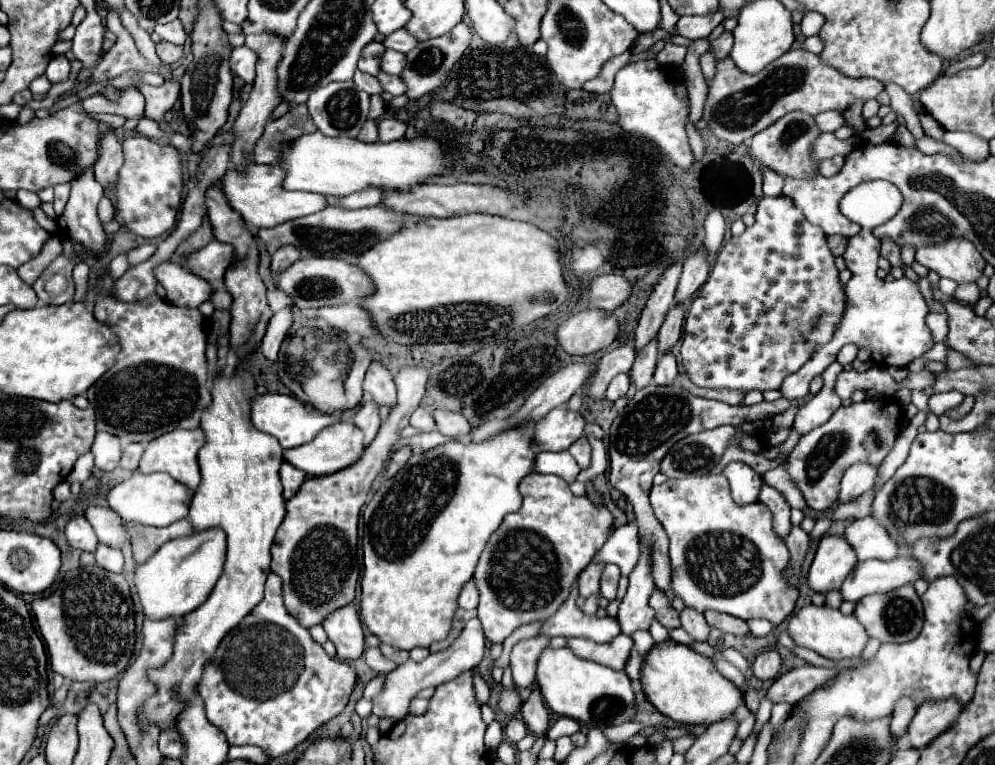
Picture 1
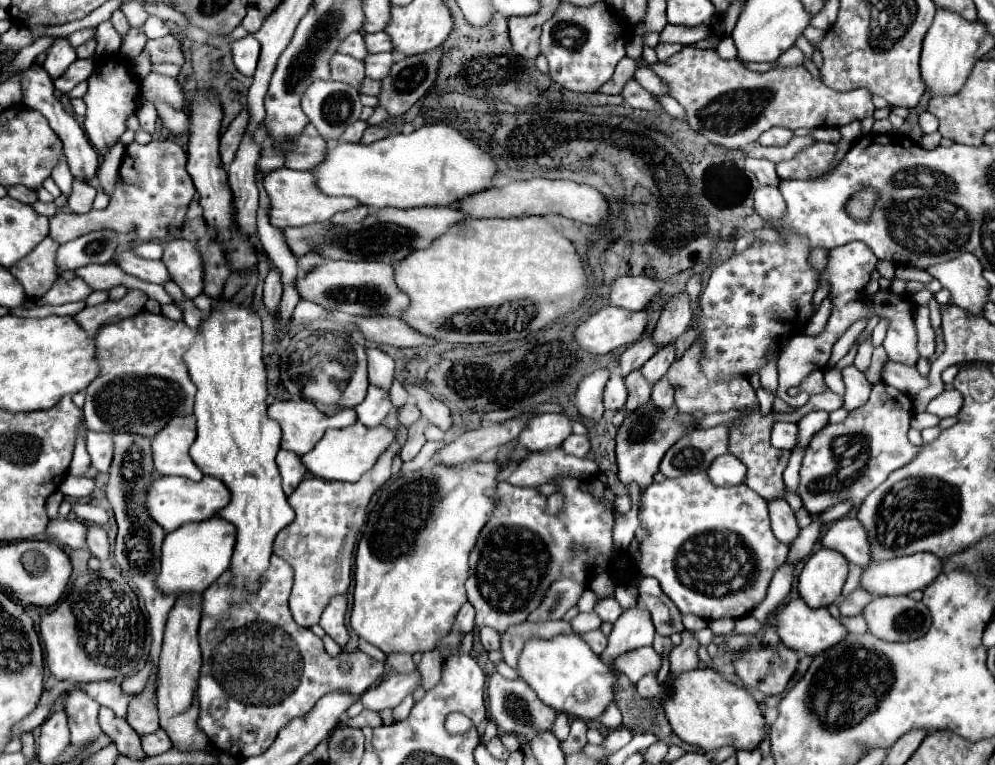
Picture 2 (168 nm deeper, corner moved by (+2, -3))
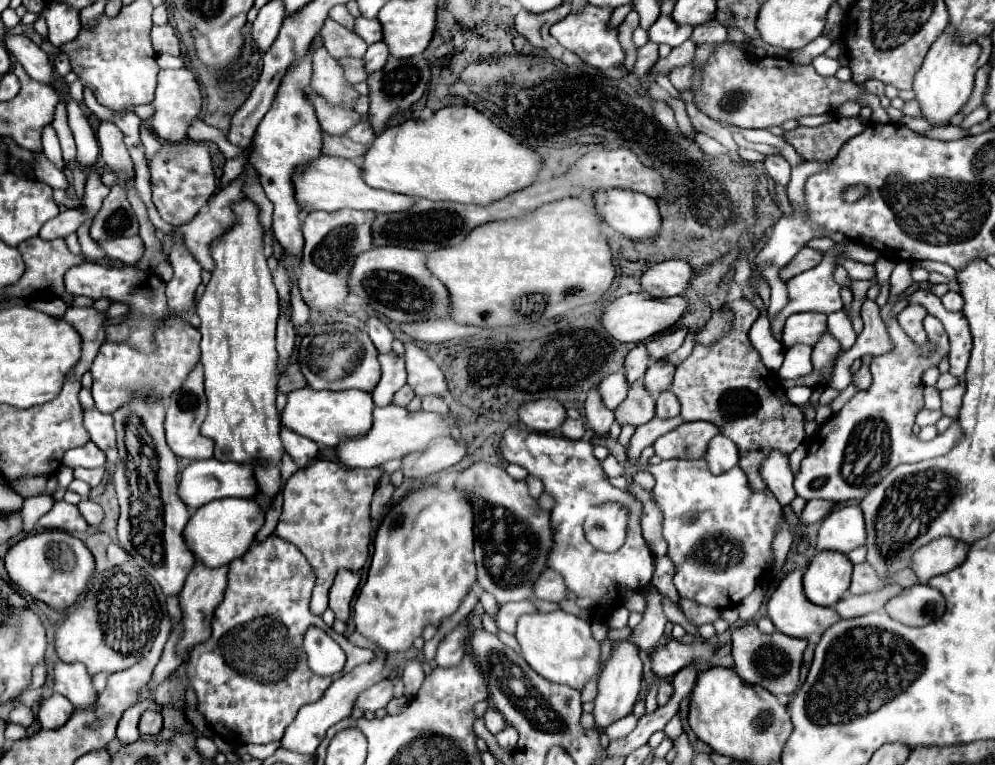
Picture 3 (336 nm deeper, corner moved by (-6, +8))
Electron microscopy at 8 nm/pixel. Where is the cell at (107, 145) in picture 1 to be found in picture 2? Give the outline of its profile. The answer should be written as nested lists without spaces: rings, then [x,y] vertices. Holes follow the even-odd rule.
[[[101,55],[95,59],[95,71],[87,79],[89,89],[83,97],[87,105],[85,115],[85,133],[93,147],[107,155],[109,149],[115,145],[119,135],[127,129],[127,119],[137,111],[141,105],[141,89],[139,89],[139,77],[133,71],[131,63],[119,55]]]

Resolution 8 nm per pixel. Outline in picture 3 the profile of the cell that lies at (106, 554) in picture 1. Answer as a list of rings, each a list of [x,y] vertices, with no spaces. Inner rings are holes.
[[[81,500],[77,504],[77,508],[79,508],[81,516],[87,520],[87,524],[93,526],[93,528],[97,528],[103,522],[103,518],[105,518],[103,508],[97,502],[93,502],[93,500]]]

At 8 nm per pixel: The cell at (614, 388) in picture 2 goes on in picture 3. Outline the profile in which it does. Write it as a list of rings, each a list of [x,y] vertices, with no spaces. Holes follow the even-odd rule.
[[[615,372],[613,376],[607,376],[605,380],[601,380],[599,384],[599,394],[605,406],[611,410],[615,410],[627,398],[627,392],[629,392],[629,382],[625,380],[623,372]]]

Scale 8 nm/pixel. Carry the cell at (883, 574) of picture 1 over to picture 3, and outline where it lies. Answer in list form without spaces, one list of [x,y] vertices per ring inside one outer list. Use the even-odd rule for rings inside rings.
[[[937,538],[913,554],[911,570],[921,584],[927,584],[929,578],[945,574],[959,566],[965,560],[967,552],[969,546],[965,546],[965,542],[953,538]]]

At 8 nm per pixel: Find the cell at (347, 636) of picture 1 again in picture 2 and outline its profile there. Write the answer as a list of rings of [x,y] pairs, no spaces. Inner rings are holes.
[[[335,595],[327,603],[319,625],[325,629],[329,637],[333,637],[341,647],[347,645],[349,641],[349,631],[345,627],[345,613],[347,613],[347,597],[345,595]]]

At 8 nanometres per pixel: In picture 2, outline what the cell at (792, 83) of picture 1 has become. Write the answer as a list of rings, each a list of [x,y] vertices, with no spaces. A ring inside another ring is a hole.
[[[693,45],[685,47],[673,59],[657,65],[649,65],[667,85],[669,85],[669,95],[677,99],[683,109],[687,123],[705,135],[709,141],[723,145],[725,149],[741,149],[749,143],[755,143],[761,133],[765,133],[771,127],[787,127],[791,131],[799,127],[815,129],[815,127],[843,127],[851,121],[873,117],[875,105],[871,101],[871,93],[865,89],[855,89],[855,91],[833,91],[829,89],[823,81],[815,79],[803,65],[799,67],[777,67],[769,69],[765,73],[755,73],[743,67],[737,59],[721,59],[715,49],[697,49]]]

